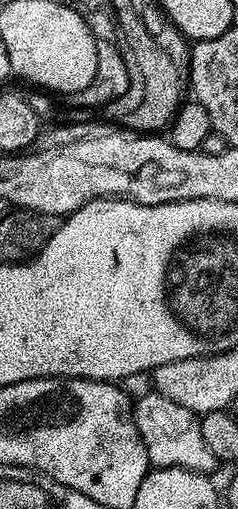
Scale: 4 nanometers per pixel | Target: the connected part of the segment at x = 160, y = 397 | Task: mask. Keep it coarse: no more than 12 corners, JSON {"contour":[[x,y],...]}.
{"contour":[[158,391],[135,419],[154,467],[209,474],[194,409]]}

